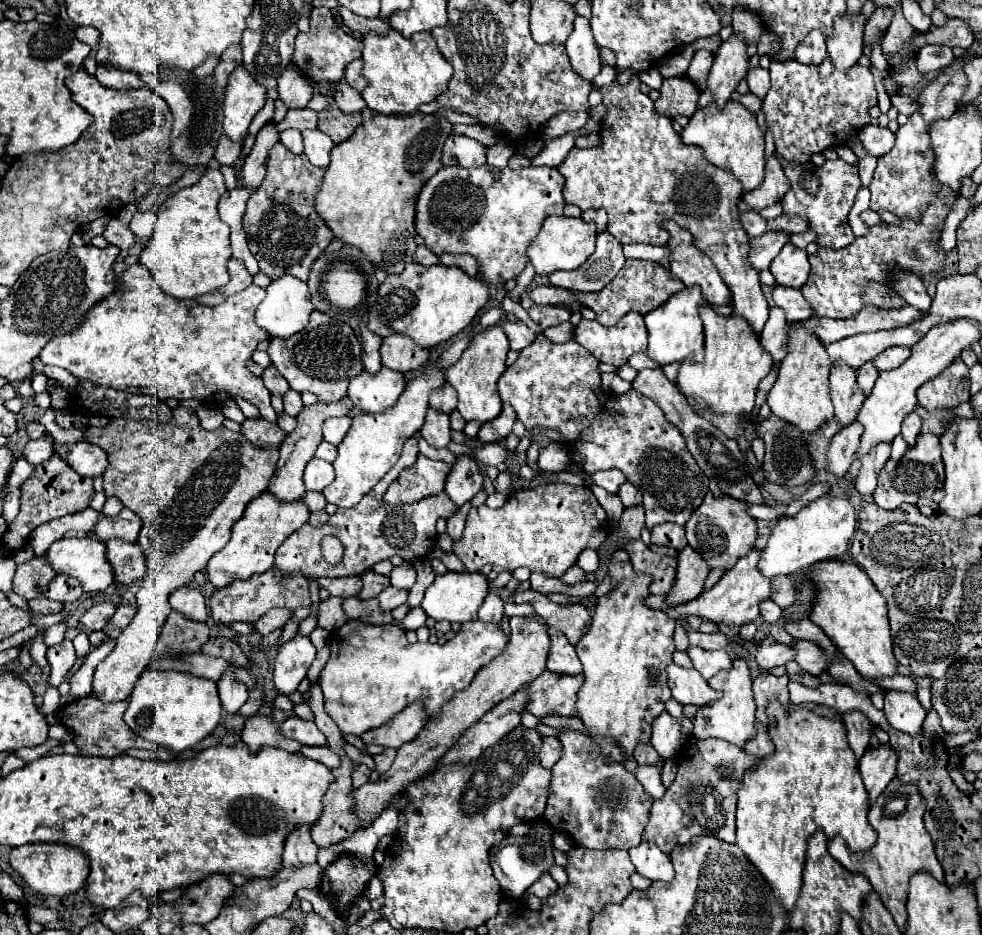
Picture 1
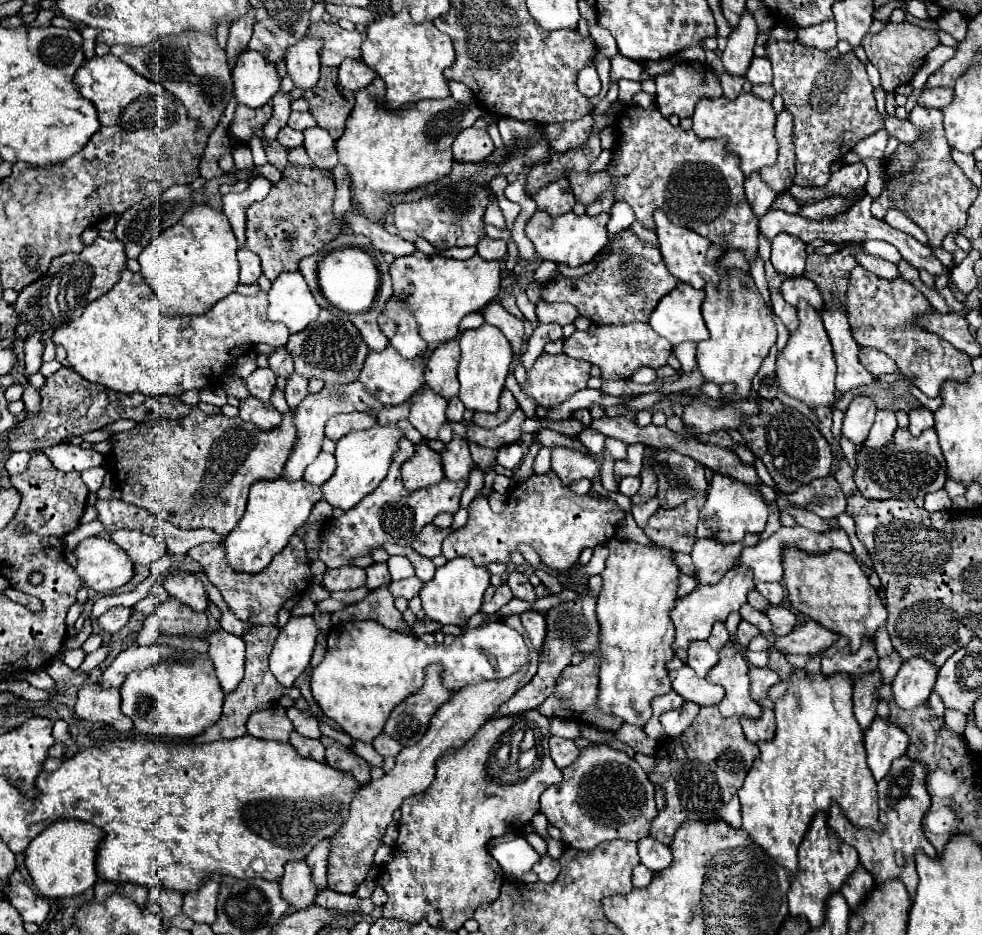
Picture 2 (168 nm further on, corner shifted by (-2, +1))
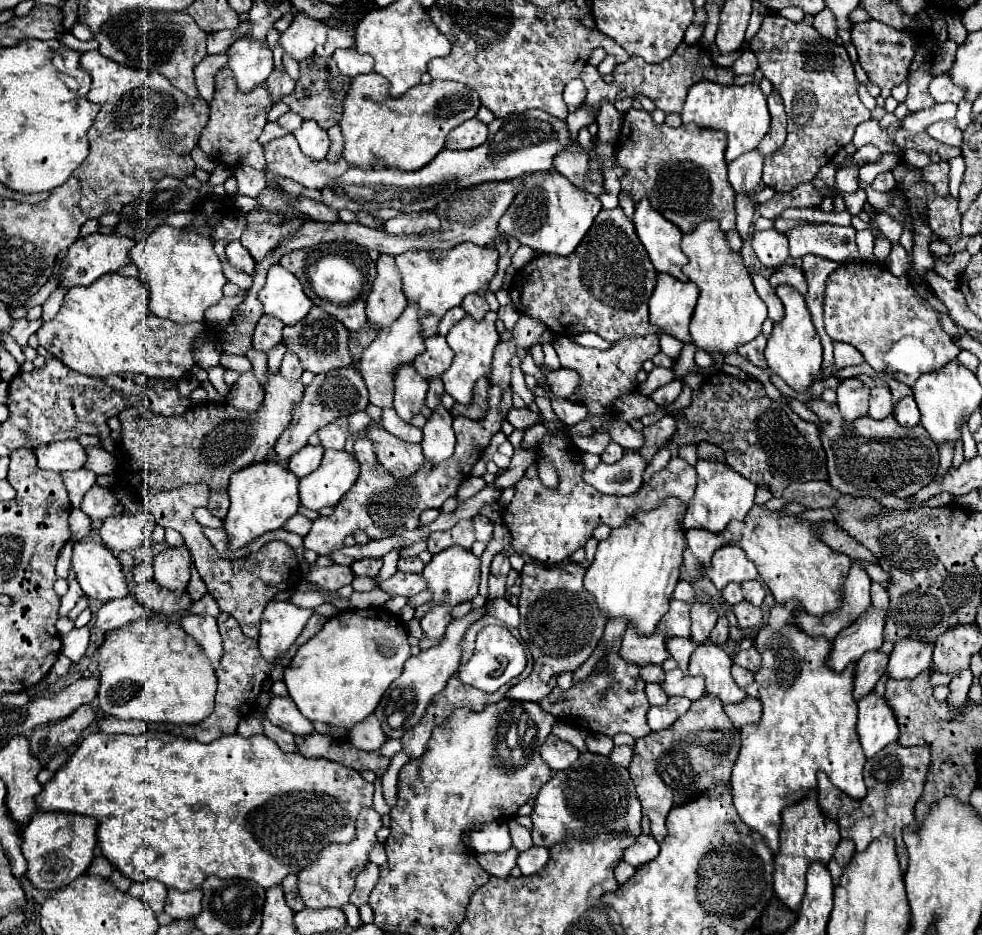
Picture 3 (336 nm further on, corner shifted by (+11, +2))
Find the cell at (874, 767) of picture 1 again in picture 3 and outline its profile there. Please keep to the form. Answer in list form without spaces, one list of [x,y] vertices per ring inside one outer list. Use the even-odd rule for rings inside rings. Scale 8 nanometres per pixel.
[[[875,691],[859,699],[859,721],[857,733],[865,751],[865,757],[873,757],[885,745],[897,741],[899,727],[893,709],[887,705],[885,697],[879,697]]]

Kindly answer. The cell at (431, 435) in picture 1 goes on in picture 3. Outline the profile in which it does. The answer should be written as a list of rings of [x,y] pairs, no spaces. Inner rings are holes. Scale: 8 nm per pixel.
[[[403,365],[393,375],[395,381],[395,411],[397,415],[411,423],[413,415],[419,413],[427,395],[427,379],[423,379],[413,365]]]

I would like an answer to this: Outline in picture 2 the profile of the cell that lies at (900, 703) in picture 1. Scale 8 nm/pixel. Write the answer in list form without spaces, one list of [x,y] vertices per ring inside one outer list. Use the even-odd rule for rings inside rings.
[[[912,658],[902,664],[900,672],[892,682],[892,694],[896,706],[904,710],[914,710],[920,704],[928,702],[932,684],[936,682],[936,668],[926,660]]]

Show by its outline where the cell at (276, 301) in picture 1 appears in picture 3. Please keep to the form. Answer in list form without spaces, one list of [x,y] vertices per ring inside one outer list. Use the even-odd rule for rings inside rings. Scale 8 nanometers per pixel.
[[[273,265],[269,269],[267,283],[259,293],[259,301],[263,303],[267,315],[279,317],[285,325],[301,321],[313,305],[299,279],[281,265]]]

